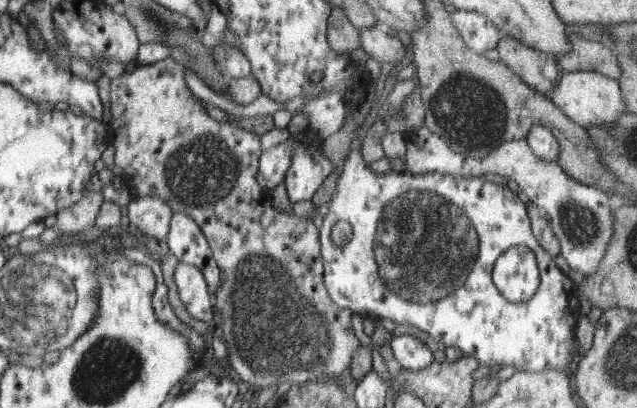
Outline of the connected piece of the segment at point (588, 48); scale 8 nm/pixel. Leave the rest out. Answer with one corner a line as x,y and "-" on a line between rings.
572,30
567,38
572,44
572,51
556,58
563,72
598,72
615,80
621,77
618,56
607,50
601,42
587,41

